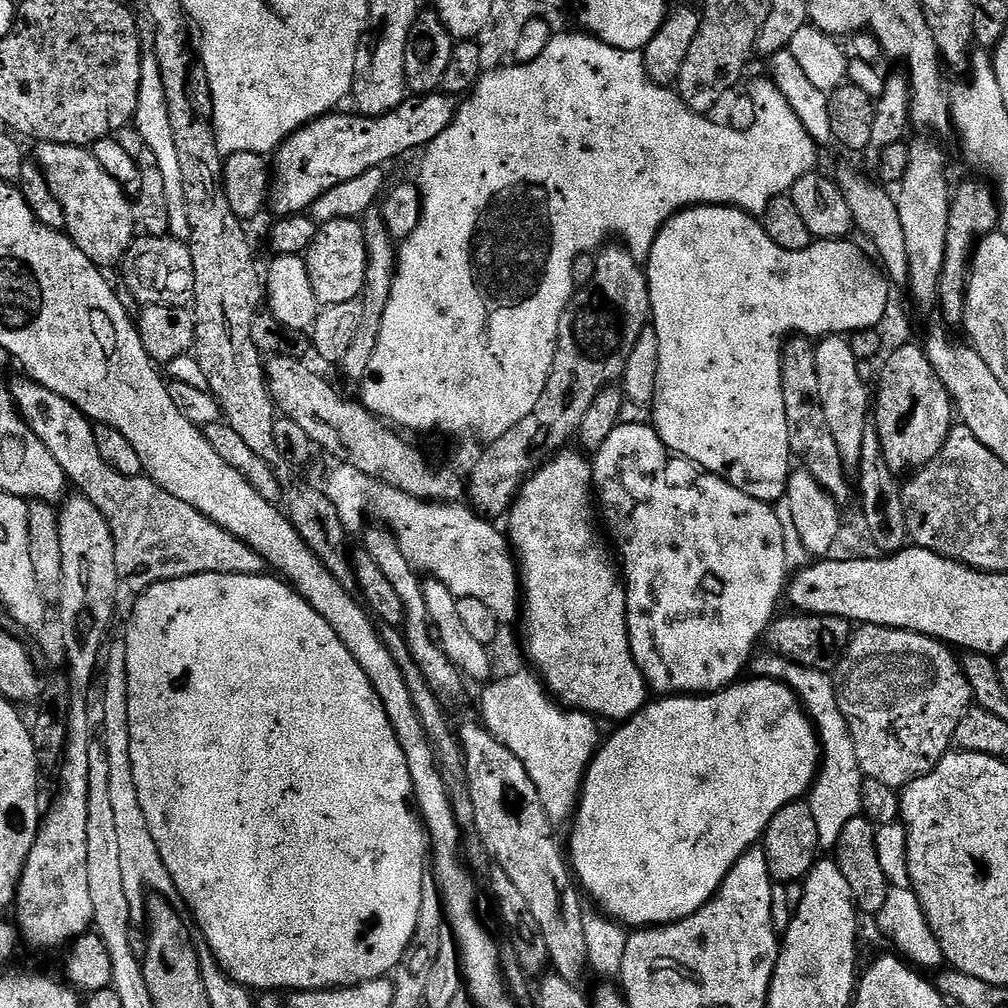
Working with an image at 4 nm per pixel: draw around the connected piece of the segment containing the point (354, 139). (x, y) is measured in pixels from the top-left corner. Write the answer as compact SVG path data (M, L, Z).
M437 90L427 94L409 95L403 102L393 109L392 112L385 113L384 116L336 116L340 114L329 114L319 116L316 120L311 120L303 128L293 132L274 153L274 159L270 164L270 187L268 189L267 203L277 213L277 217L295 216L304 214L311 209L315 200L320 200L330 190L334 190L342 182L358 178L371 168L379 168L387 165L387 160L392 160L395 156L400 156L403 152L412 152L427 148L442 130L450 124L456 116L458 100L455 95L445 94Z

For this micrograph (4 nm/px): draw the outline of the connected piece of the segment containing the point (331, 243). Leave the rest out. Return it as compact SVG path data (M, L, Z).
M341 218L319 225L316 230L316 236L306 251L308 277L310 278L310 286L316 295L317 305L341 304L342 302L357 299L364 291L367 257L368 248L364 244L364 225L359 219Z

